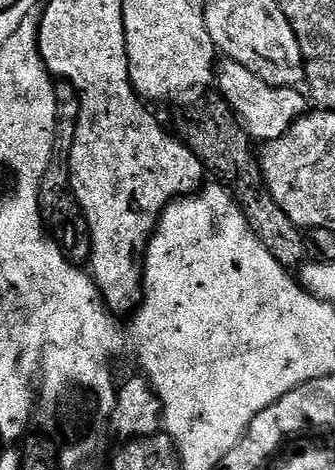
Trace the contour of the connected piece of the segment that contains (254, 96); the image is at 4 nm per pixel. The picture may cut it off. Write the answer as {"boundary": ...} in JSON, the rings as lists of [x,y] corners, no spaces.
{"boundary":[[[228,61],[223,65],[225,67],[222,67],[218,75],[219,94],[223,95],[225,101],[232,106],[232,112],[240,119],[240,124],[246,128],[253,140],[259,141],[261,144],[274,141],[278,137],[285,135],[303,115],[309,114],[310,99],[303,90],[294,87],[272,87],[266,81],[262,81],[262,77],[258,77],[255,71],[250,70],[241,63]]]}

